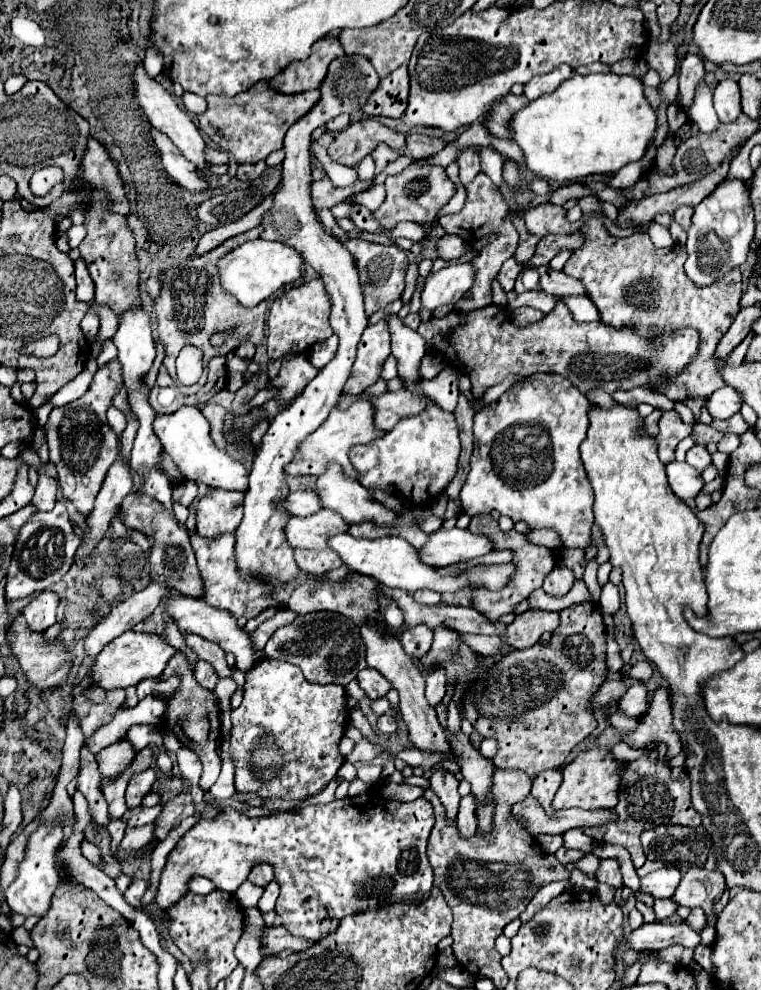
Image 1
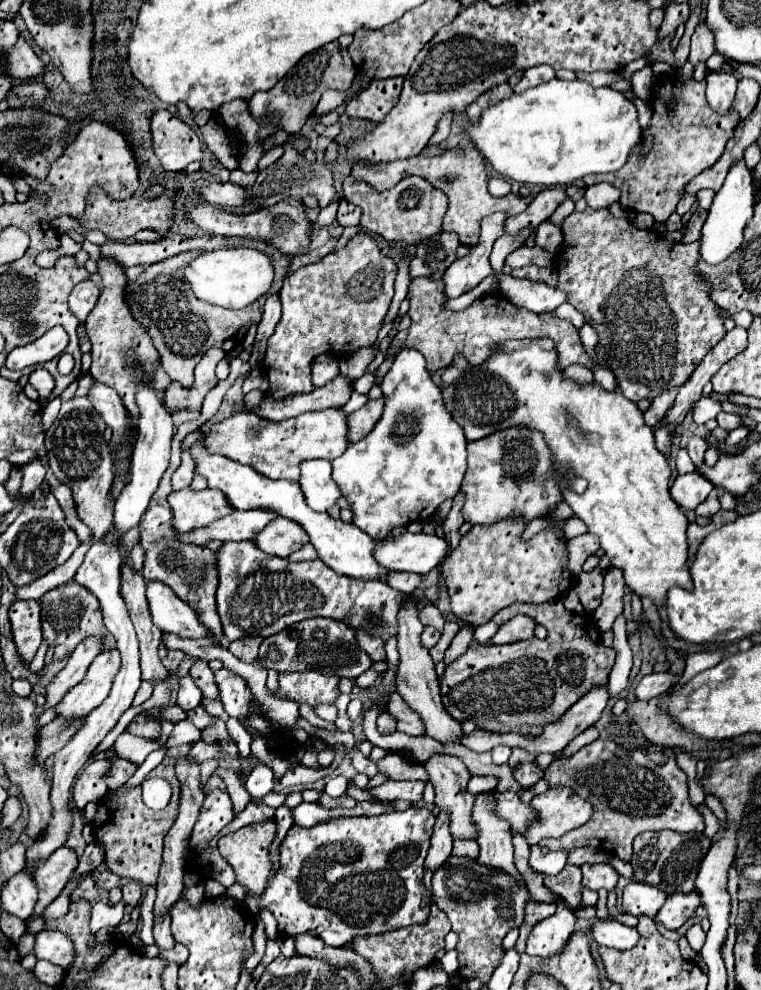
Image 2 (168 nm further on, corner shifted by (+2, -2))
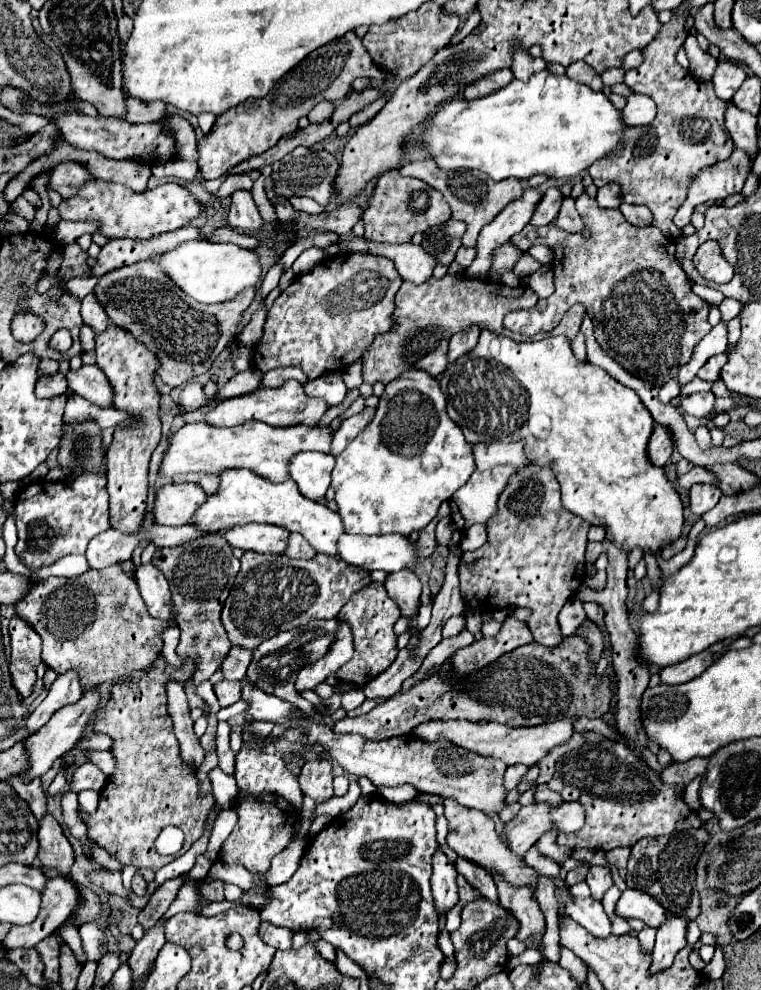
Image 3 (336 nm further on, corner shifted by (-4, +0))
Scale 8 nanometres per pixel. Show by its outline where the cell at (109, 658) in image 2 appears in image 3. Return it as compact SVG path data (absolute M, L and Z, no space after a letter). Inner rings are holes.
M94 689L84 691L80 701L76 701L72 705L66 705L60 711L56 711L50 717L50 721L38 733L30 735L28 741L24 741L24 753L26 753L26 759L28 759L28 767L22 773L24 781L32 781L36 777L42 777L58 757L62 757L64 753L74 749L74 745L80 741L80 737L84 733L86 723L90 723L98 713L98 701L100 701L100 695Z

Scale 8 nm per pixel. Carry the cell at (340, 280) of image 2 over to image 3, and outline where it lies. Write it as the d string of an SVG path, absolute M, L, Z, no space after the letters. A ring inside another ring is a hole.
M344 253L326 257L310 273L294 279L292 285L286 287L274 301L264 323L264 335L252 349L254 367L260 371L272 371L276 367L294 365L304 369L310 379L316 379L326 371L338 371L338 363L342 367L352 365L370 347L376 333L386 333L390 329L394 295L400 285L402 277L398 275L394 263L386 257L376 257L368 253Z

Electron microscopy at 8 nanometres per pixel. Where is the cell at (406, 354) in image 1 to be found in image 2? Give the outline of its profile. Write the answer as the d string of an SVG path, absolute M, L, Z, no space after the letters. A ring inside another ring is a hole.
M402 349L390 371L384 375L380 387L386 399L382 419L372 433L350 445L338 459L332 461L332 477L340 485L342 495L352 503L352 523L378 541L386 539L388 531L394 527L408 525L412 521L428 521L442 501L452 499L458 493L466 471L466 437L446 411L442 393L432 383L420 351Z

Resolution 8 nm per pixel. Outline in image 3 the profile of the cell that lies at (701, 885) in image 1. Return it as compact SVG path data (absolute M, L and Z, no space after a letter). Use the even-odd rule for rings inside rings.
M668 913L666 923L656 933L656 945L652 953L652 973L660 973L672 965L676 953L686 945L686 925L688 921L684 917L676 917Z

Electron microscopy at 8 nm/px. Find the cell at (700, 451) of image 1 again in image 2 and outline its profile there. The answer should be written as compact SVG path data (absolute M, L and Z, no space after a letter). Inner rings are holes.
M694 437L694 439L690 439L690 443L686 445L686 449L688 449L688 453L690 453L692 463L694 463L696 467L700 467L700 465L704 463L704 453L706 453L706 449L708 449L706 439L704 439L704 437Z

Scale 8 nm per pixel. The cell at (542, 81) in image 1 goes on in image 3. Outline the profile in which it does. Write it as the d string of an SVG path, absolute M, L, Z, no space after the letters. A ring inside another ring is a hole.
M514 39L514 55L512 55L510 69L514 71L516 79L528 81L528 77L532 73L538 73L538 71L546 69L546 61L542 57L530 57L528 49L524 49L524 45L520 45L520 41Z

